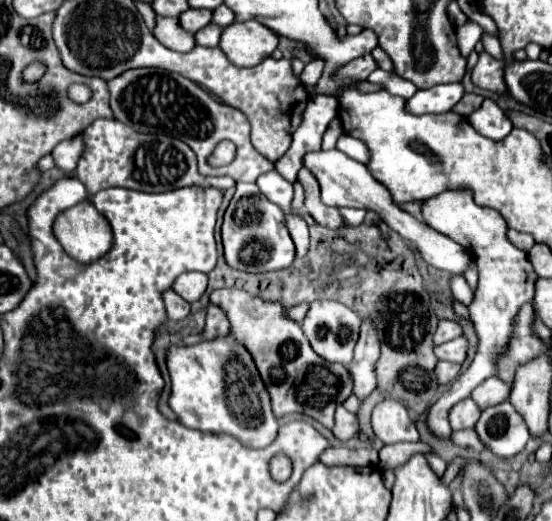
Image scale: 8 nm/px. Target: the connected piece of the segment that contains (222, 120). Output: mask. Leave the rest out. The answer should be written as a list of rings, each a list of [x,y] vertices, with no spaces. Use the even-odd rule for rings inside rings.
[[[126,70],[120,76],[106,82],[110,90],[110,106],[114,118],[144,134],[166,134],[186,142],[198,156],[198,170],[204,176],[230,176],[236,182],[256,182],[256,178],[274,168],[270,160],[254,150],[250,144],[248,118],[228,104],[216,102],[204,88],[196,86],[182,74],[168,70]],[[220,140],[232,140],[238,148],[236,160],[224,168],[210,168],[206,158]]]

